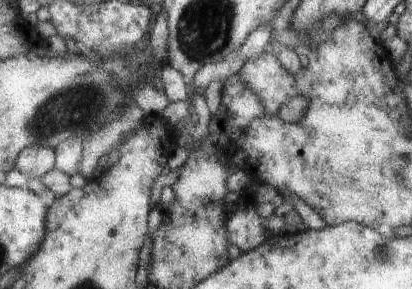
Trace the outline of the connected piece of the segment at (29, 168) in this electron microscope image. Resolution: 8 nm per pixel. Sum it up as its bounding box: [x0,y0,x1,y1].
[16,145,55,179]

